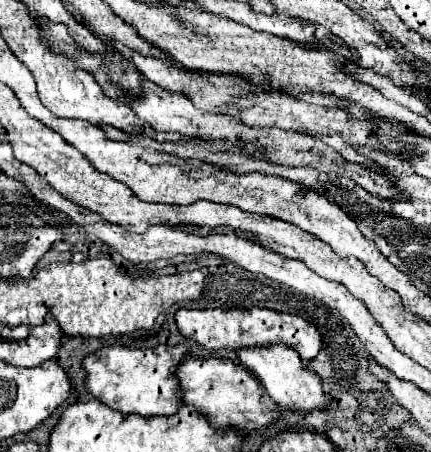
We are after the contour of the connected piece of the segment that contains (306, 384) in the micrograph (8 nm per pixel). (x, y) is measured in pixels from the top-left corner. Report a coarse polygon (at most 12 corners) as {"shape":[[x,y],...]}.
{"shape":[[287,344],[237,350],[281,406],[327,410],[321,378]]}

